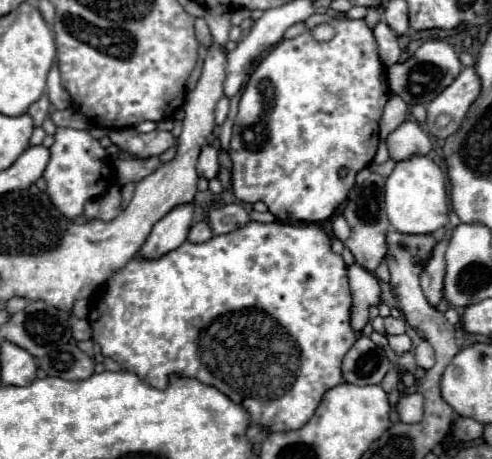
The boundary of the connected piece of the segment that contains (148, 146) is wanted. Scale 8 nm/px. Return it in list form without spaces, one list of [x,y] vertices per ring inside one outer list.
[[[121,128],[121,130],[111,130],[109,138],[115,146],[119,146],[123,152],[129,152],[135,158],[161,156],[165,150],[169,150],[175,144],[175,136],[171,132],[161,132],[161,130],[141,134],[135,128]]]

